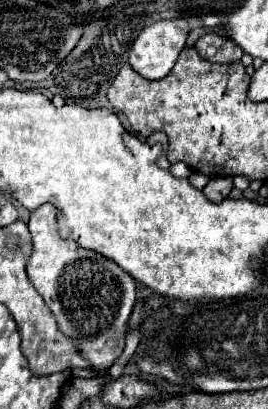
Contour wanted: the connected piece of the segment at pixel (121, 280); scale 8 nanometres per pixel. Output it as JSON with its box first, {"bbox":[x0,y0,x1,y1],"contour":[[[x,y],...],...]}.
{"bbox":[27,203,137,371],"contour":[[[51,203],[31,213],[29,231],[33,237],[33,253],[27,261],[27,275],[53,311],[61,331],[77,343],[83,357],[93,363],[93,369],[103,371],[123,353],[127,319],[137,299],[137,283],[111,259],[81,249],[77,243],[67,243],[59,235],[57,213]]]}

